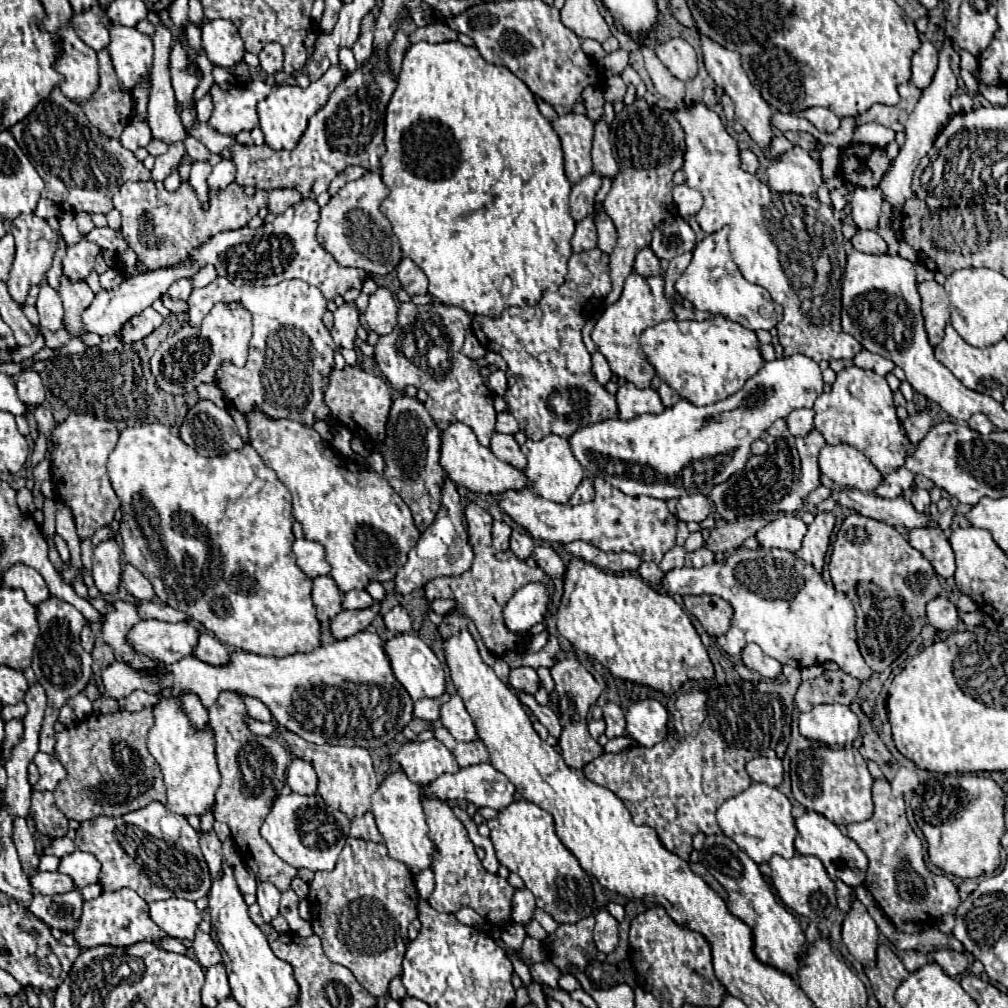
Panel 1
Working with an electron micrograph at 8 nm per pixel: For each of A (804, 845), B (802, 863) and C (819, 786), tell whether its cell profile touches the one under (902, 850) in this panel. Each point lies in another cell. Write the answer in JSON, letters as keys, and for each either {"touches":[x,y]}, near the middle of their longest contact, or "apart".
{"A":{"touches":[856,843]},"B":"apart","C":{"touches":[872,811]}}

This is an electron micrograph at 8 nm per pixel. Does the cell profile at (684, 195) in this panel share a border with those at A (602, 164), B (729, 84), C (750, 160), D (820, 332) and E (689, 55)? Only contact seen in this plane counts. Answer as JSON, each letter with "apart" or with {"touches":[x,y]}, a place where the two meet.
{"A":"apart","B":"apart","C":"apart","D":{"touches":[701,195]},"E":"apart"}

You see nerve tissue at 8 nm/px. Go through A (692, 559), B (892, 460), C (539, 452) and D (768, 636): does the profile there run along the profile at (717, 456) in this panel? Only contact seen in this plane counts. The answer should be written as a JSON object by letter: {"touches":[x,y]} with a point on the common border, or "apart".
{"A":"apart","B":{"touches":[816,401]},"C":{"touches":[577,458]},"D":"apart"}

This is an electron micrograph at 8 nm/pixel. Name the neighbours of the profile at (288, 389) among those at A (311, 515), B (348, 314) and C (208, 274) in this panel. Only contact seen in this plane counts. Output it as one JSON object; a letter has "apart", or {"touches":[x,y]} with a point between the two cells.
{"A":{"touches":[277,418]},"B":{"touches":[332,339]},"C":{"touches":[207,284]}}

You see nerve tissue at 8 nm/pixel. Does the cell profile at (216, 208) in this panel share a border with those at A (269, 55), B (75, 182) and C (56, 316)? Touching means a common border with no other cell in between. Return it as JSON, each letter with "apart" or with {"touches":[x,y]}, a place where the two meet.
{"A":"apart","B":{"touches":[124,183]},"C":"apart"}

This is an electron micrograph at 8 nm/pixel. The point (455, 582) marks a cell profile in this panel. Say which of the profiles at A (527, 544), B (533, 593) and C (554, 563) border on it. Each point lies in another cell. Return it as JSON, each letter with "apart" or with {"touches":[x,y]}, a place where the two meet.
{"A":{"touches":[516,555]},"B":{"touches":[513,595]},"C":{"touches":[544,571]}}

